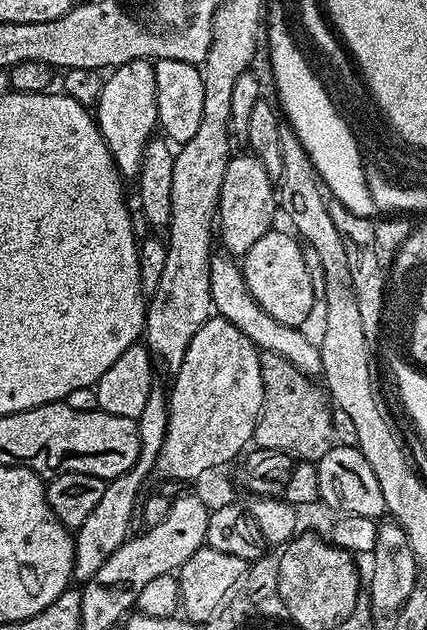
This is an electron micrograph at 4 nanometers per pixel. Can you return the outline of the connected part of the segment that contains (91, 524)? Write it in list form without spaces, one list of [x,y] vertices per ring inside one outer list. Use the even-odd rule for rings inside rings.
[[[153,384],[150,396],[146,400],[146,408],[142,408],[142,416],[136,419],[138,428],[138,460],[134,468],[130,468],[120,478],[113,478],[108,482],[106,492],[102,492],[102,500],[95,506],[94,512],[82,520],[82,524],[74,531],[74,568],[72,577],[77,583],[83,584],[91,580],[94,572],[114,556],[114,552],[130,537],[128,529],[132,526],[132,514],[137,513],[138,503],[141,501],[140,489],[148,477],[153,477],[156,461],[162,452],[162,444],[166,440],[166,424],[168,423],[168,394]]]

